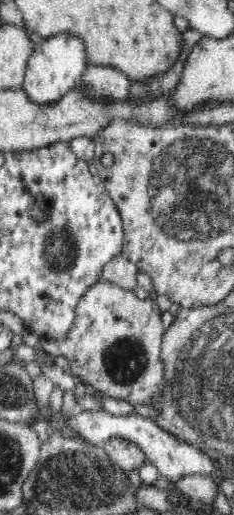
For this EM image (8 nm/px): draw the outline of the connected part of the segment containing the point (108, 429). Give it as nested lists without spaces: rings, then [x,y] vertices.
[[[83,411],[77,416],[73,416],[73,419],[70,419],[70,424],[78,432],[82,432],[84,438],[92,445],[107,442],[111,438],[121,438],[134,442],[143,451],[147,460],[157,467],[159,474],[171,482],[189,477],[191,474],[203,474],[208,478],[215,472],[215,462],[213,462],[215,455],[200,450],[195,444],[188,443],[185,439],[181,441],[150,418],[143,418],[136,413],[130,416],[114,416],[105,411]]]

